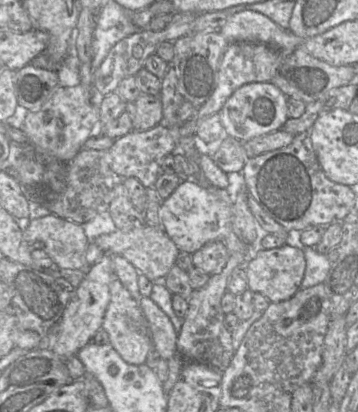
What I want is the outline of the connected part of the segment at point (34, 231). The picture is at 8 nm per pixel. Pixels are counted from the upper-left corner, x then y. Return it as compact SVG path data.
M54 214L35 216L29 220L28 226L23 231L23 238L29 244L42 242L44 251L62 269L87 270L89 268L85 257L89 242L82 226L78 223Z

